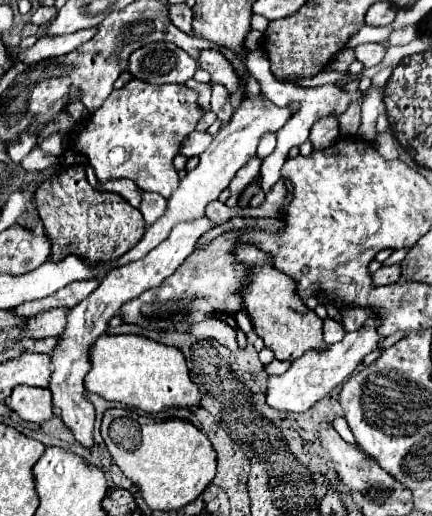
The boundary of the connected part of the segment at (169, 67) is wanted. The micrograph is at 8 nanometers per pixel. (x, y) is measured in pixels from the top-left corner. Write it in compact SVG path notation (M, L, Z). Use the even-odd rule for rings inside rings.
M148 43L132 53L128 71L134 79L148 83L186 83L198 63L174 43Z

